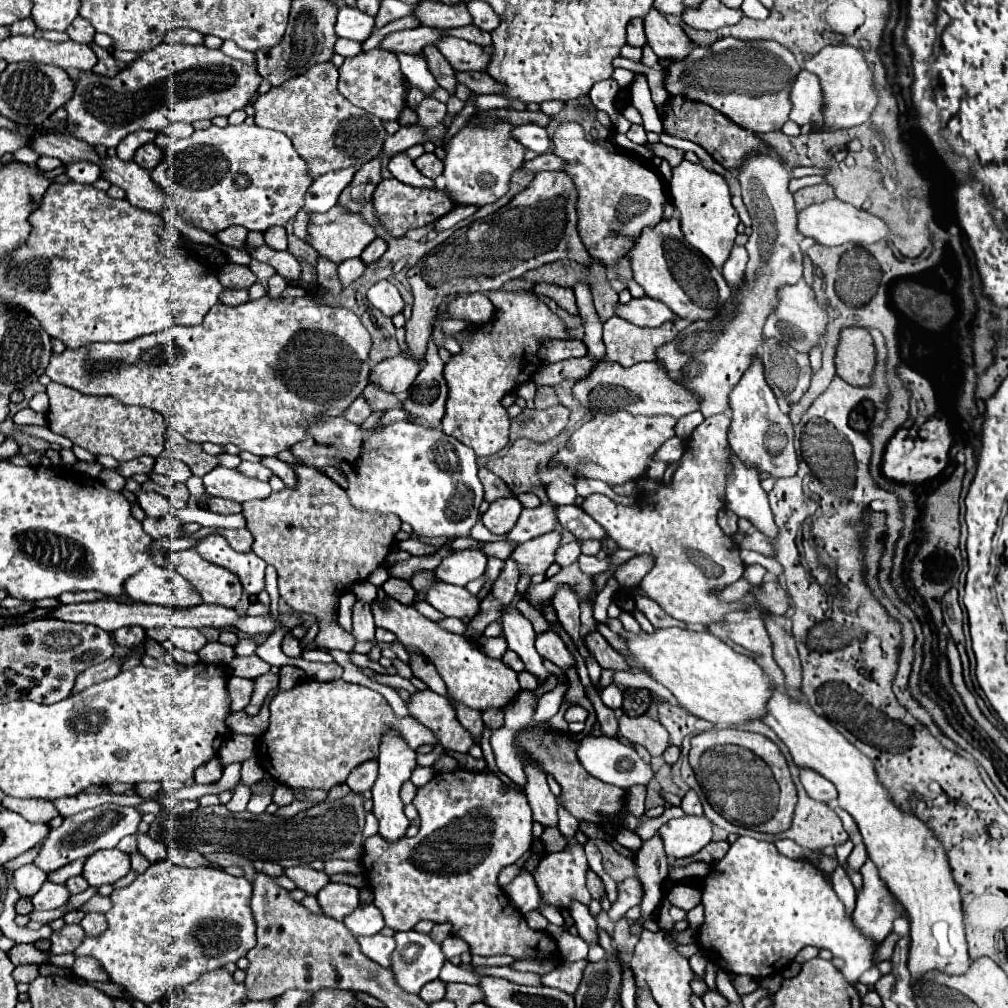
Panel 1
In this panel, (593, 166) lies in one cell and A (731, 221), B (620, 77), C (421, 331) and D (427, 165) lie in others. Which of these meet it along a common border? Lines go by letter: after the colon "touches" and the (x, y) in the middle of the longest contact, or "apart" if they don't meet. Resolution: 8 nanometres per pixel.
A: touches (666, 191)
B: apart
C: touches (577, 213)
D: apart

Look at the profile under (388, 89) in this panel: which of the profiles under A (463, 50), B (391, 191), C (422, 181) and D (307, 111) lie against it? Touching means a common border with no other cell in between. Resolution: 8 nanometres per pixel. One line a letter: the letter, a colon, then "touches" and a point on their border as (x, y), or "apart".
A: apart
B: apart
C: apart
D: touches (351, 101)

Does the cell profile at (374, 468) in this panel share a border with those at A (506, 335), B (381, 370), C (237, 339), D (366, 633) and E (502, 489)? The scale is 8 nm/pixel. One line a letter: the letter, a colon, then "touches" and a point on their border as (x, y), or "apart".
A: touches (459, 441)
B: apart
C: touches (311, 423)
D: apart
E: touches (480, 483)

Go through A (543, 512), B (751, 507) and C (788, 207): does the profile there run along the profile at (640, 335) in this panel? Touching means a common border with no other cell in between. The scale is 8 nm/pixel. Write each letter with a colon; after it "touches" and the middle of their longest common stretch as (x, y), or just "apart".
A: apart
B: apart
C: touches (670, 341)

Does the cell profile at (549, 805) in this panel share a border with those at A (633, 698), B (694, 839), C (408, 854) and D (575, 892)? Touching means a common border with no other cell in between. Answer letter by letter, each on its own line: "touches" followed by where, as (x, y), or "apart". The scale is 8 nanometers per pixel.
A: apart
B: apart
C: touches (528, 804)
D: touches (557, 815)

